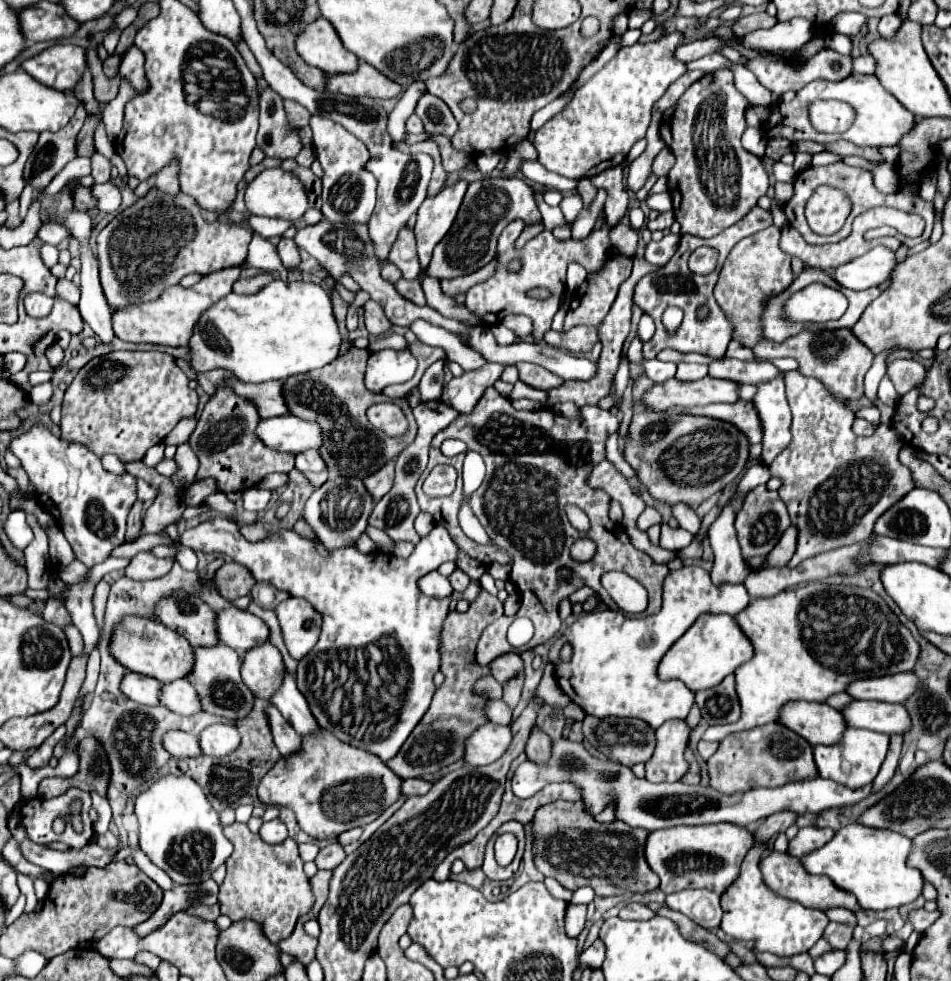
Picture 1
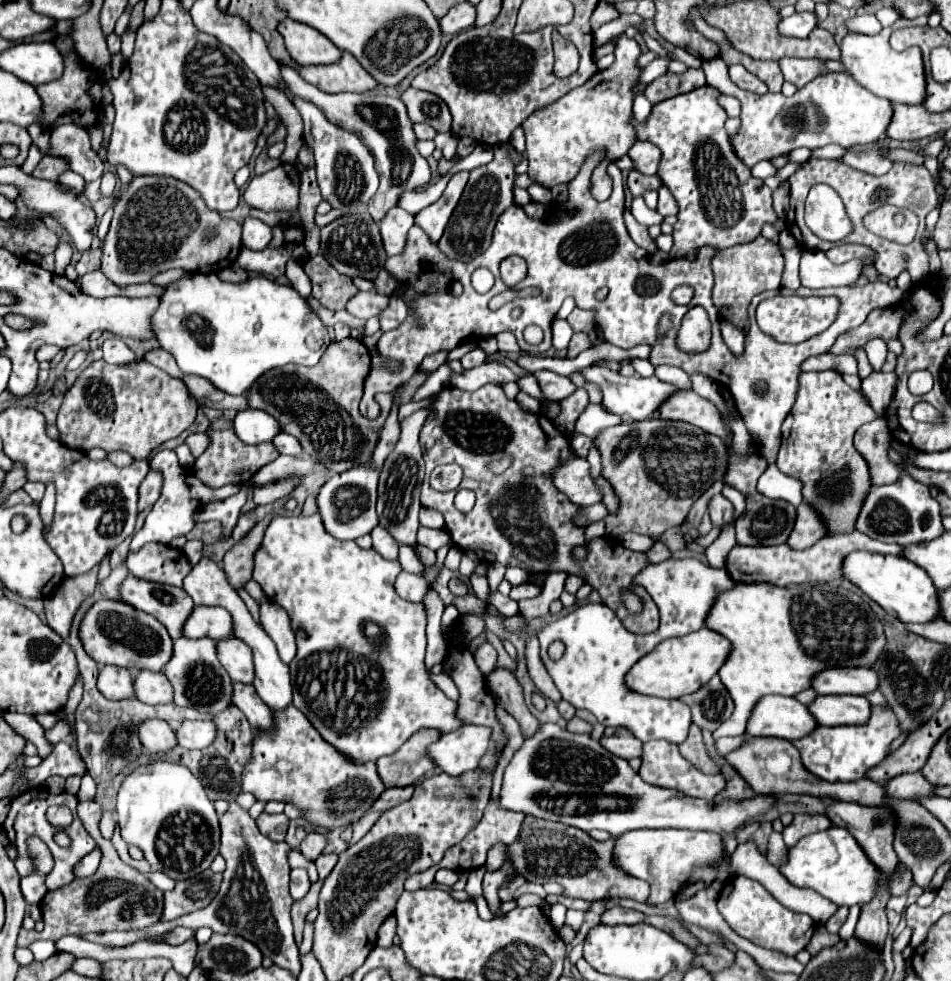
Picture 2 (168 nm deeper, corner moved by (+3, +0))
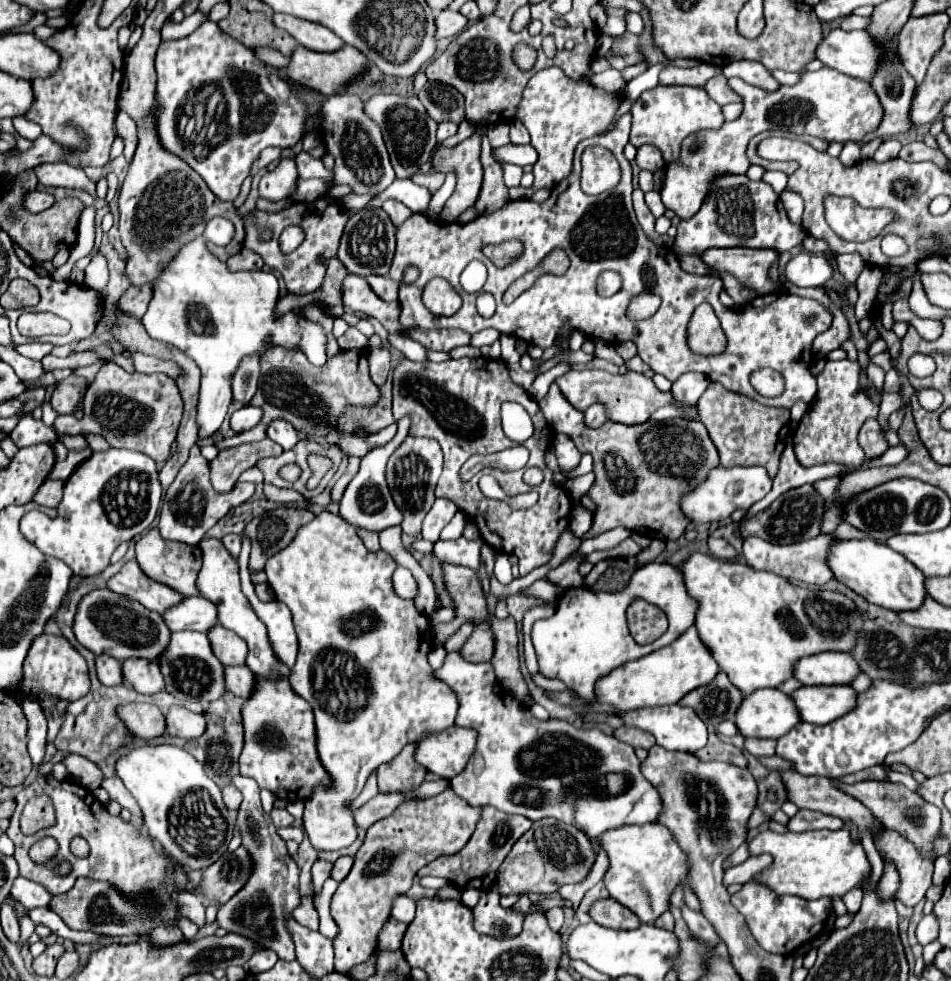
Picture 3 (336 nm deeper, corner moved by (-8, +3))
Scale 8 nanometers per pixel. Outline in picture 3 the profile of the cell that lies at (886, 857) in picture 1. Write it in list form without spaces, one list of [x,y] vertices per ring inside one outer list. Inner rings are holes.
[[[848,827],[838,831],[806,831],[806,833],[772,833],[762,831],[750,841],[750,855],[770,853],[774,863],[756,875],[756,881],[766,883],[778,895],[796,895],[802,899],[844,897],[872,873],[872,865],[858,839],[852,839]]]

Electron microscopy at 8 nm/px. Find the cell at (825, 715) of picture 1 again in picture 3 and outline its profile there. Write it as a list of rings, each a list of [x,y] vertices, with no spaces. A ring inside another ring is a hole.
[[[758,689],[744,697],[738,713],[736,727],[744,737],[778,739],[792,731],[800,721],[800,713],[790,695],[780,689]]]

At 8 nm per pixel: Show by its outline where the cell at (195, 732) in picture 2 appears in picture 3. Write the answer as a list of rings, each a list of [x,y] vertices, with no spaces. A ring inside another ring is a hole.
[[[184,707],[168,709],[166,723],[168,723],[168,733],[172,737],[180,737],[180,739],[202,737],[204,729],[206,729],[204,715],[202,713],[192,713]]]

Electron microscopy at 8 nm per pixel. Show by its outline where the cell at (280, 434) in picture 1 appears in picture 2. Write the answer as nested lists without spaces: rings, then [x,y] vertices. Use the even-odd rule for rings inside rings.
[[[241,410],[233,418],[233,430],[241,442],[259,444],[259,442],[271,442],[271,436],[279,432],[279,424],[267,412]]]

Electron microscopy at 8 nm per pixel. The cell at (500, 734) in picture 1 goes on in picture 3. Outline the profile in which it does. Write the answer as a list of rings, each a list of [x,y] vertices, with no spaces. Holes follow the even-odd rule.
[[[454,725],[418,741],[416,761],[428,771],[452,779],[464,771],[464,765],[472,757],[472,749],[476,749],[476,731]]]

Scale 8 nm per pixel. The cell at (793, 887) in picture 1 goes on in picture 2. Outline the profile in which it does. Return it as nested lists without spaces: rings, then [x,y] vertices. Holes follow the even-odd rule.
[[[771,832],[769,836],[769,862],[775,864],[775,866],[781,866],[785,862],[785,852],[787,852],[787,846],[783,842],[783,836],[779,832]]]

